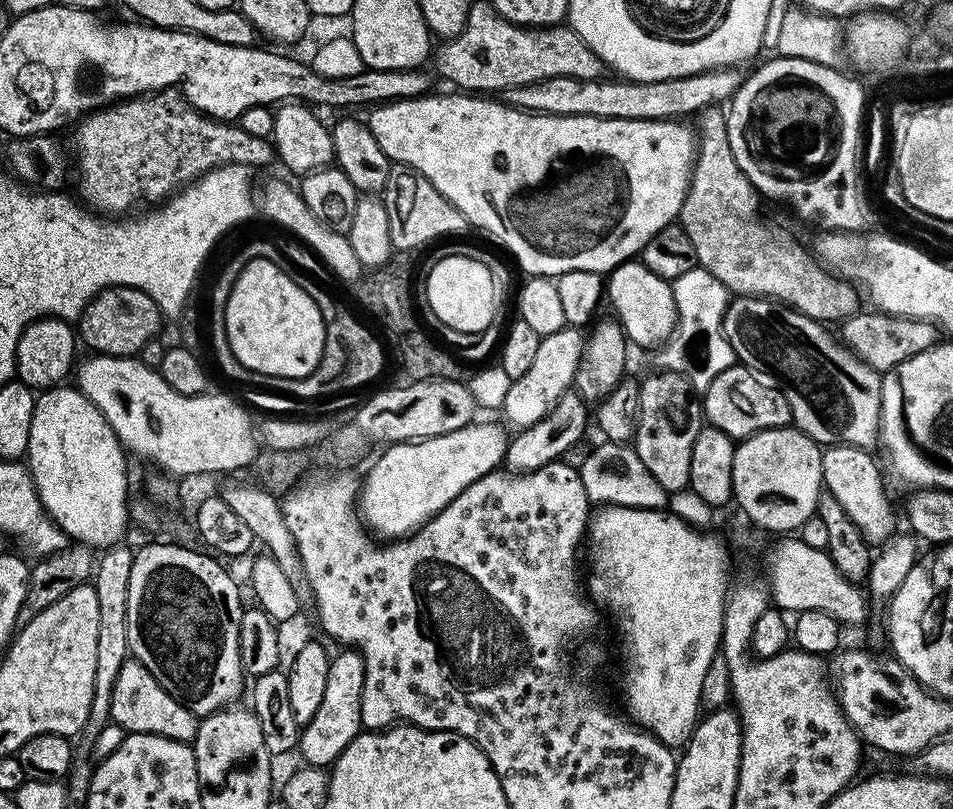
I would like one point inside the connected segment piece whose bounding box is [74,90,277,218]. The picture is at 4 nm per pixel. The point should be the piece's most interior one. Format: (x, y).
(146, 148)

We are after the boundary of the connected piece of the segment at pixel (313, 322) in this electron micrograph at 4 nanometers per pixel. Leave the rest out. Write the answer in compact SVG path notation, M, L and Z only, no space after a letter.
M272 259L251 260L238 274L224 304L224 332L228 335L234 358L238 358L238 362L242 362L242 366L250 371L267 376L302 378L310 375L322 358L324 319L317 304Z

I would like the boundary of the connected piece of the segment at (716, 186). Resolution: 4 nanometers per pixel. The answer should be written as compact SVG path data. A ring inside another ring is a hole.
M723 111L719 112L716 116L710 114L708 120L706 120L706 134L698 134L696 158L702 158L702 156L704 156L704 162L694 162L692 165L692 178L688 181L688 193L684 199L684 204L680 208L678 217L680 227L686 230L686 234L690 234L690 242L694 242L694 254L696 255L697 265L709 271L722 286L728 289L729 293L735 294L736 296L758 296L765 300L775 300L788 305L788 307L794 309L795 312L801 312L821 322L832 322L828 320L843 322L848 320L861 307L859 300L861 297L858 295L857 289L849 284L848 281L840 279L839 276L832 275L809 249L807 252L798 241L791 240L782 229L775 228L772 224L767 224L767 222L760 217L760 203L762 203L762 197L760 193L757 192L756 187L746 178L746 174L742 174L738 162L734 162L734 150L730 150L730 138L726 130L727 121L728 117Z

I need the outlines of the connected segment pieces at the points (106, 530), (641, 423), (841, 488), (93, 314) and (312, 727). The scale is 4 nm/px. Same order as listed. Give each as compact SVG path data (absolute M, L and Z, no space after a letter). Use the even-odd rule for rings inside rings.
M57 386L43 389L36 396L34 418L30 422L30 442L26 453L26 467L38 490L38 498L56 527L61 528L69 541L84 544L93 550L107 550L119 545L130 525L128 500L128 464L124 447L114 434L110 422L75 386Z
M667 370L657 373L639 383L637 425L632 446L658 484L671 494L688 488L690 453L704 427L703 409L699 401L692 398L693 386L680 373Z
M849 444L825 447L822 452L822 474L827 495L838 498L842 510L846 510L850 522L858 526L869 545L880 546L891 540L897 531L896 516L884 493L884 480L872 454L867 448L855 448Z
M105 288L84 309L78 321L78 336L102 356L135 357L146 342L157 339L162 321L160 308L141 288Z
M340 650L340 653L335 653L330 662L330 678L326 678L326 694L318 706L318 714L314 714L314 718L310 718L310 722L303 725L300 730L298 756L304 759L301 761L305 765L327 769L336 763L336 758L342 754L342 750L346 750L346 746L350 746L350 742L354 742L354 738L360 735L362 731L360 719L362 718L363 685L364 663L362 662L360 653L355 650Z

